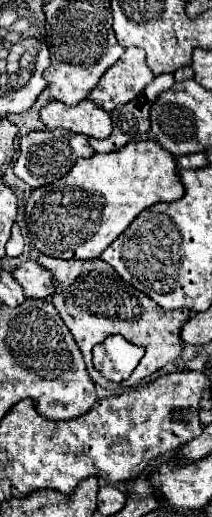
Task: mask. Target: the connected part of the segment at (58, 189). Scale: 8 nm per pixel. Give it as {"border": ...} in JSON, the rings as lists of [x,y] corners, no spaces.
{"border":[[[144,140],[144,142],[130,142],[122,146],[122,150],[110,154],[94,154],[92,158],[78,160],[66,178],[52,182],[50,186],[42,186],[32,190],[28,200],[24,202],[24,214],[28,232],[32,236],[34,248],[46,256],[54,258],[98,258],[110,242],[114,242],[130,224],[132,220],[148,206],[156,202],[174,202],[184,196],[184,186],[176,176],[176,158],[166,154],[158,142]]]}

